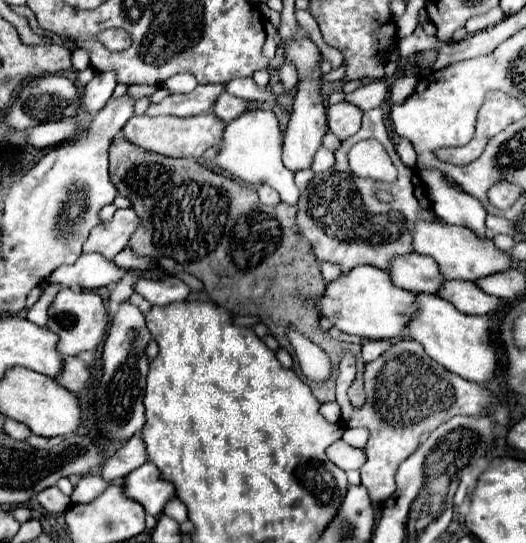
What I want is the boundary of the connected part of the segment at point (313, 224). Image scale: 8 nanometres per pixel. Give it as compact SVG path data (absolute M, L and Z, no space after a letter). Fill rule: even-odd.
M373 108L363 112L363 126L361 130L345 140L341 148L335 152L337 164L333 170L325 174L317 174L313 182L307 188L307 194L301 194L299 198L299 212L297 212L297 226L299 234L307 238L313 246L313 252L319 262L331 262L339 264L341 272L347 274L355 266L361 264L371 264L377 268L389 268L391 260L395 256L411 254L413 252L413 230L417 222L443 222L433 208L425 208L417 196L415 196L415 186L413 186L413 170L407 168L401 160L399 154L395 152L387 128L383 124L381 108ZM365 138L375 138L381 140L385 146L387 154L391 156L393 164L399 170L397 182L389 184L389 190L395 196L393 204L383 204L375 198L375 188L377 182L369 178L359 178L351 174L349 162L347 162L347 152L351 150L353 144Z

